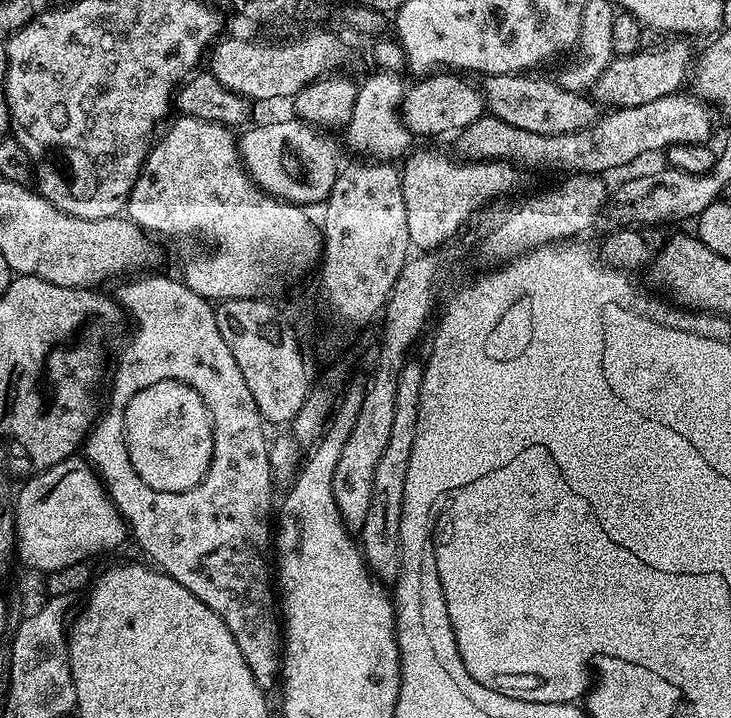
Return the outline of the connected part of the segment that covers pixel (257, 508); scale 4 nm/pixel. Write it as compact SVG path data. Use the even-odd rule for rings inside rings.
M148 274L129 279L132 281L122 285L120 296L118 295L121 309L136 323L136 333L120 360L116 380L125 392L124 396L128 398L156 380L177 380L189 384L201 396L212 419L212 464L201 483L185 492L164 493L151 489L131 464L124 434L125 405L120 402L99 413L82 445L82 452L99 474L112 505L120 511L120 516L128 525L131 539L136 539L137 546L149 556L147 559L155 567L174 578L174 582L186 586L186 590L190 590L194 598L210 606L214 614L224 619L226 630L234 634L234 642L238 642L238 650L242 650L242 658L246 658L246 666L250 666L258 686L268 690L275 680L277 683L278 673L282 668L282 620L278 615L274 568L270 563L274 532L273 529L268 529L268 515L271 512L273 515L274 512L274 475L268 457L269 441L266 438L264 440L266 424L260 417L258 406L246 386L246 379L242 378L234 355L219 333L213 305L194 294L194 290L184 285L183 279L171 280L168 276L144 275Z

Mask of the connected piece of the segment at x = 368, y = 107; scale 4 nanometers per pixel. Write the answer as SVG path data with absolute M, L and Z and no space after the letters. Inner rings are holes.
M373 71L373 76L360 80L351 119L343 133L348 145L370 154L373 159L382 162L394 162L403 159L410 151L413 135L401 120L397 108L405 95L406 84L394 72Z

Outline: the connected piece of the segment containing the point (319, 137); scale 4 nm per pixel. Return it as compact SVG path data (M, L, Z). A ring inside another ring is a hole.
M291 118L292 120L276 120L273 124L260 124L257 128L243 129L242 135L238 140L238 155L244 165L244 168L248 172L249 176L252 178L252 183L256 185L257 188L262 192L268 193L269 196L275 196L277 200L282 200L286 204L299 204L301 206L313 206L312 204L317 204L317 206L323 205L327 201L330 190L334 186L336 181L336 174L338 171L338 163L336 164L336 159L339 158L340 152L336 149L336 144L331 140L330 135L325 134L323 131L317 130L311 124L304 123L303 120L299 118Z

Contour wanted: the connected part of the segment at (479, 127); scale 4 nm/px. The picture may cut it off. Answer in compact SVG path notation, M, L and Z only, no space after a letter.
M675 94L657 98L654 102L645 102L640 106L629 108L613 107L606 114L597 115L596 119L582 129L557 136L531 133L530 130L516 129L496 116L483 114L474 122L458 132L460 137L459 155L466 160L504 160L517 162L521 160L532 168L565 168L568 174L605 174L611 168L620 168L631 162L635 156L644 156L647 152L667 149L670 144L703 144L711 141L713 109L695 95Z

